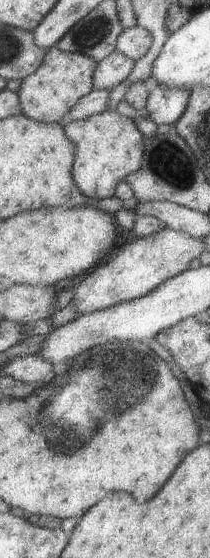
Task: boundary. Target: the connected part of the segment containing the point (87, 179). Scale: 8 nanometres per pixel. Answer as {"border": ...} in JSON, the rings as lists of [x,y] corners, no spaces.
{"border":[[[105,109],[86,119],[65,123],[62,127],[65,136],[76,146],[71,174],[77,188],[86,197],[112,197],[115,185],[141,166],[146,140],[135,123],[130,118],[118,114],[115,109]]]}

